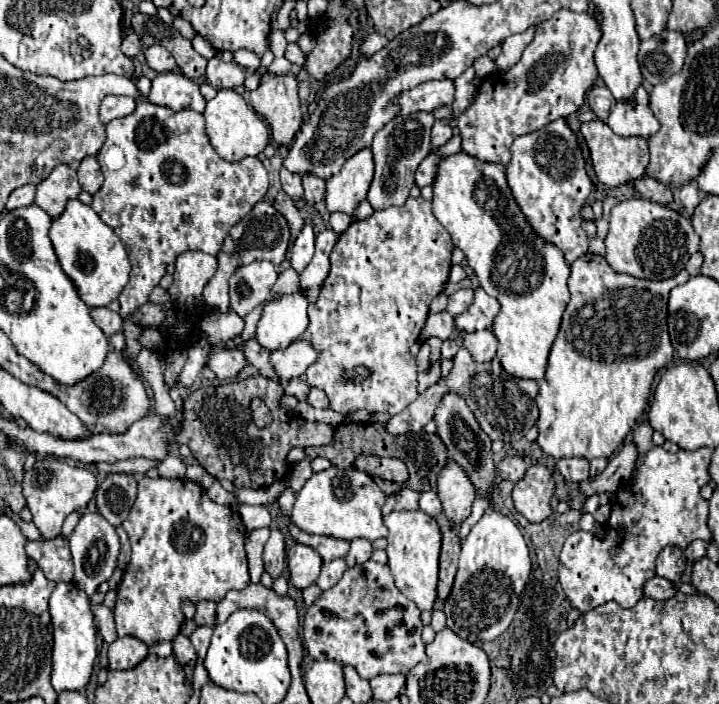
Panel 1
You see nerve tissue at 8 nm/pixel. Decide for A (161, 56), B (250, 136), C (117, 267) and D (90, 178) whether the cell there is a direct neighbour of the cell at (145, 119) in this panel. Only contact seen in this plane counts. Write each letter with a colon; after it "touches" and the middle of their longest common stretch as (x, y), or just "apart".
A: apart
B: touches (215, 150)
C: touches (121, 242)
D: touches (99, 187)

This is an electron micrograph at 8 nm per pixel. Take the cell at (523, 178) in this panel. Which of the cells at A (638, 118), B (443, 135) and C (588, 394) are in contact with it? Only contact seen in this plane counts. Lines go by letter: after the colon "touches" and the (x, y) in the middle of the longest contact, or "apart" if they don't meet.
A: apart
B: apart
C: touches (577, 257)

